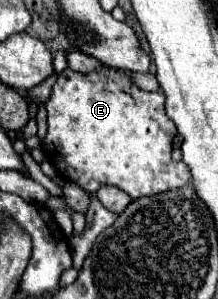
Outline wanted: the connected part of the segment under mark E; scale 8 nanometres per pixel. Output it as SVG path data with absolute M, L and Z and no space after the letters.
M66 68L56 78L52 96L46 102L46 112L48 134L44 140L44 150L48 156L52 156L50 162L60 174L72 178L90 194L94 194L102 184L112 184L130 194L134 200L138 200L142 196L154 196L168 190L184 188L190 182L188 168L170 158L176 126L164 112L164 94L144 92L136 88L126 74L104 70L80 74Z

